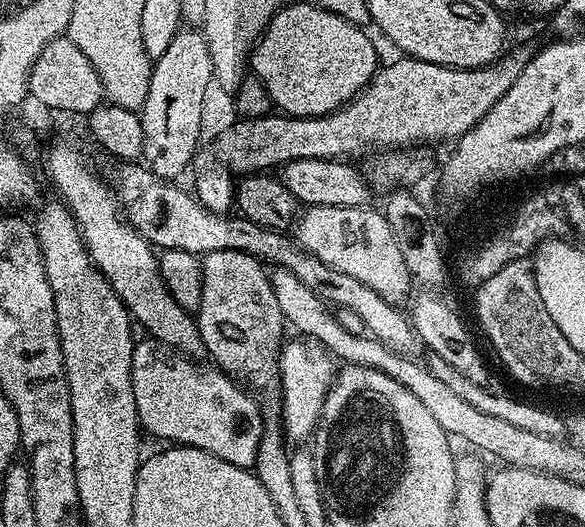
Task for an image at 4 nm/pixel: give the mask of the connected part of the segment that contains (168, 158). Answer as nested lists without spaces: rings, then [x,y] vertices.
[[[181,28],[173,36],[169,48],[161,52],[159,58],[154,59],[149,80],[149,92],[145,96],[145,104],[138,111],[141,120],[141,136],[143,137],[142,161],[148,170],[152,170],[158,178],[168,180],[178,179],[178,174],[183,174],[196,161],[195,149],[201,146],[201,120],[205,117],[203,101],[207,98],[207,89],[213,86],[215,69],[209,56],[207,41],[202,29],[187,30]]]

